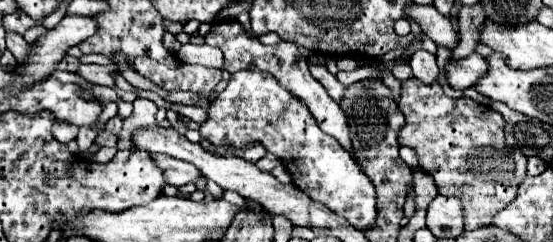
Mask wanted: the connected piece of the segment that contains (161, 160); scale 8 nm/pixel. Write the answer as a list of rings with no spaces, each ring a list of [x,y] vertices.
[[[154,153],[152,159],[154,159],[156,165],[164,171],[168,185],[182,187],[182,185],[186,185],[186,183],[196,183],[196,181],[202,177],[202,173],[200,173],[194,165],[190,165],[190,163],[186,163],[186,161],[180,161],[180,159],[174,159],[174,157],[170,157],[170,155]]]

